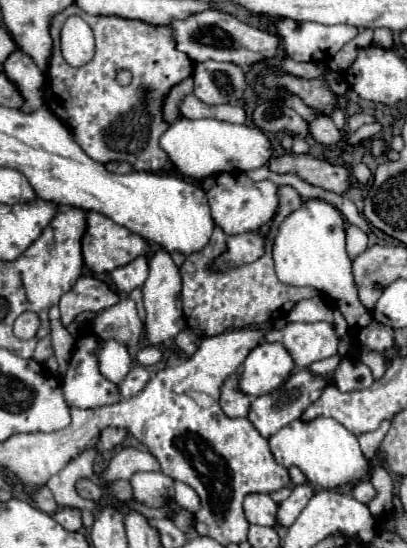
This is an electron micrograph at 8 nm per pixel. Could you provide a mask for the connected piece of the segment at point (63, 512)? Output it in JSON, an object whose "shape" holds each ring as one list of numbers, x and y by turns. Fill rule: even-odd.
{"shape":[[72,507,58,509,58,511,54,513,54,519,56,519,58,523,62,523,62,527,66,527,68,531,80,531,80,529,82,529,80,509,72,509]]}

